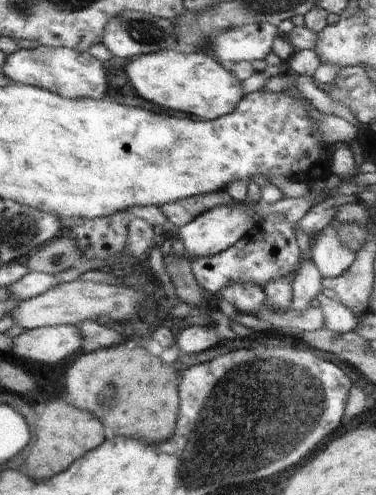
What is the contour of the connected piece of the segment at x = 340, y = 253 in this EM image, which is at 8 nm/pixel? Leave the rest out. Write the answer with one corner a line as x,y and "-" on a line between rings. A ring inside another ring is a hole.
333,220
312,238
308,256
322,278
340,276
354,262
356,252
344,246
338,236
338,228
342,224

